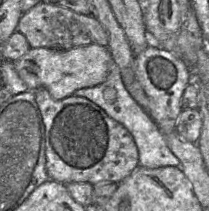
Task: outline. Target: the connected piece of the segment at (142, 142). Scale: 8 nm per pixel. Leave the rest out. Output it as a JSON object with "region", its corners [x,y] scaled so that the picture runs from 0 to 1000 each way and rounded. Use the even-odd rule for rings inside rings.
{"region":[[[536,294],[498,389],[450,412],[373,422],[349,450],[435,474],[483,507],[517,550],[584,588],[627,630],[660,706],[665,787],[713,801],[789,787],[861,791],[861,763],[804,697],[785,635],[766,621],[708,536],[651,483],[603,422],[574,332],[545,294]],[[507,422],[545,422],[555,431],[545,474],[517,479],[498,464],[498,431]]]}

